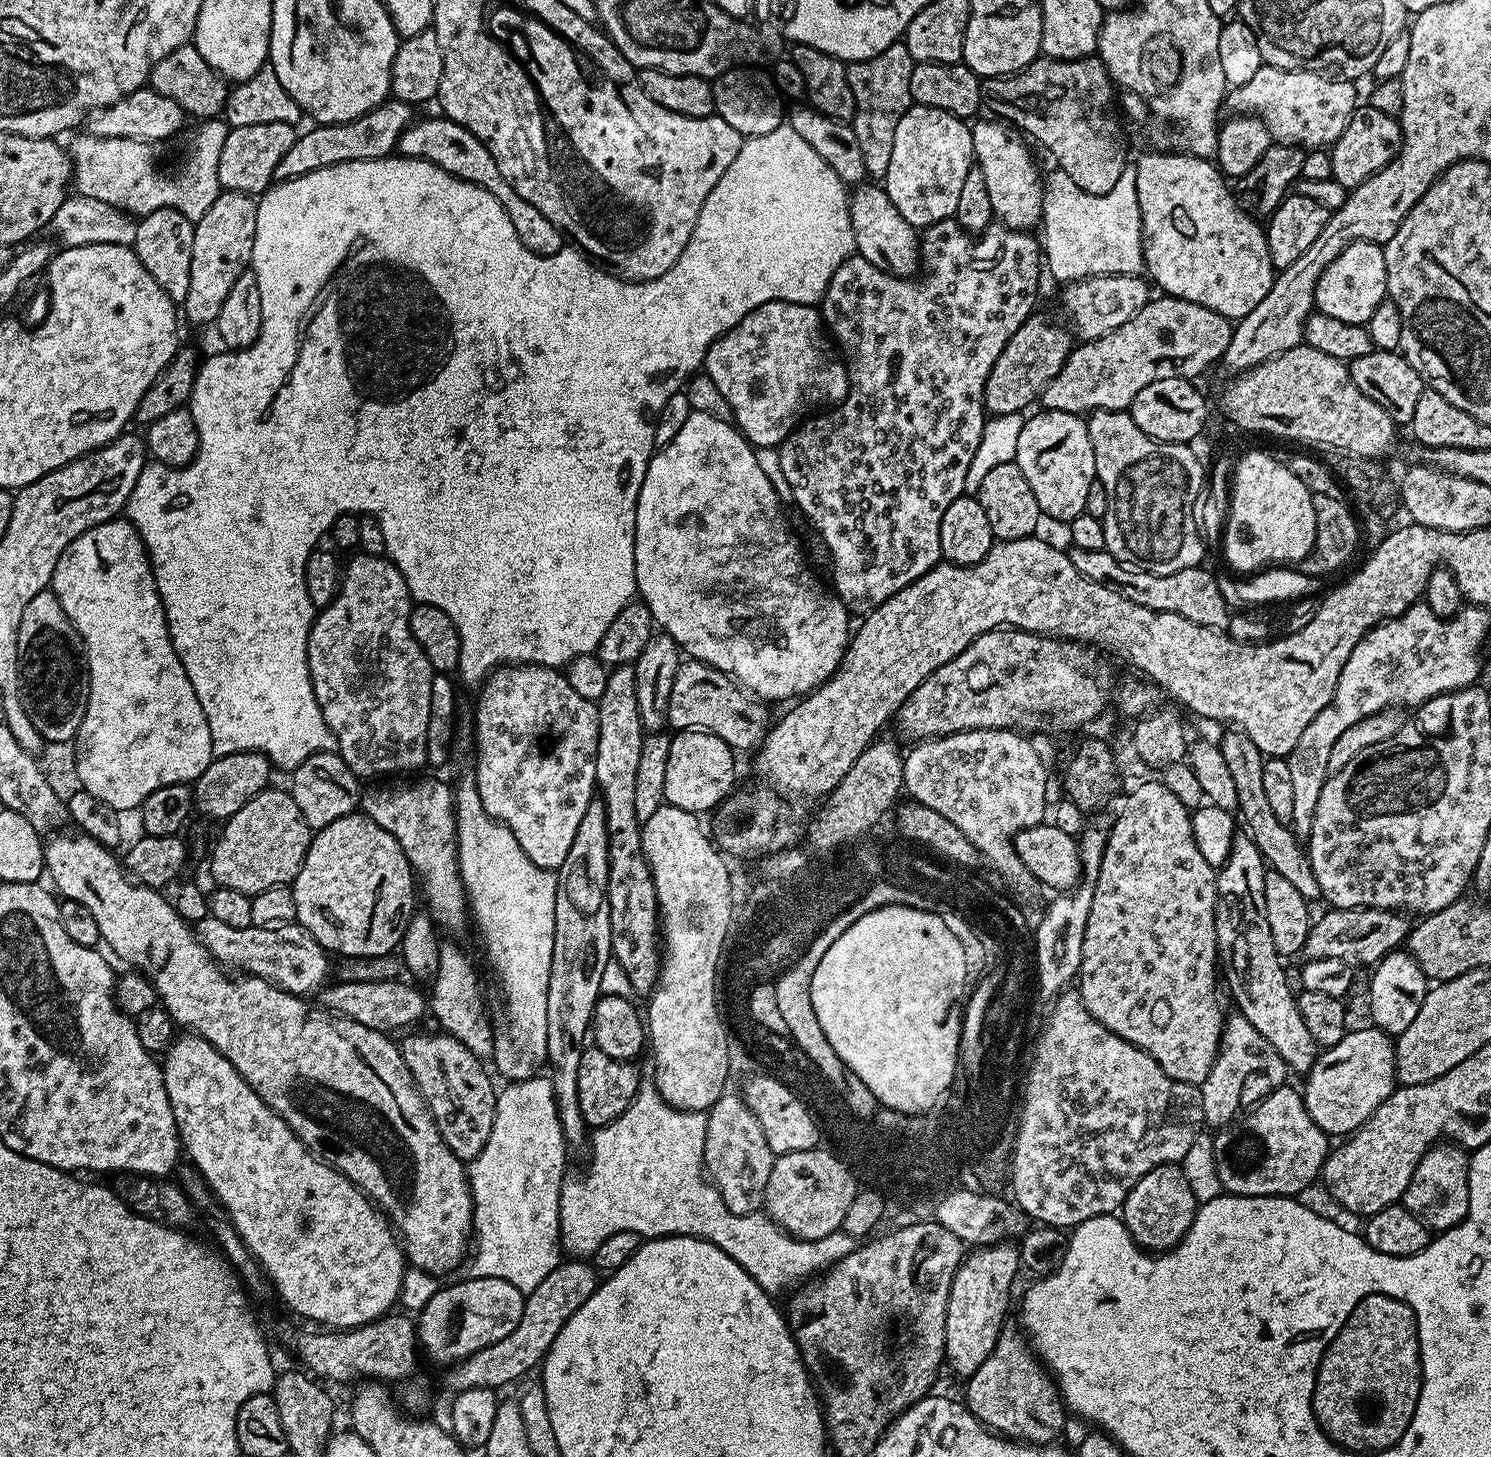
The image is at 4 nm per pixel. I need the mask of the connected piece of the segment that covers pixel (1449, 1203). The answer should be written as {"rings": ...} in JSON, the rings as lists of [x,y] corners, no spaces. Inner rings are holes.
{"rings":[[[1441,1142],[1425,1152],[1422,1162],[1410,1178],[1410,1186],[1404,1192],[1404,1208],[1413,1212],[1429,1229],[1437,1233],[1447,1232],[1458,1226],[1468,1216],[1470,1206],[1470,1178],[1468,1162],[1470,1156],[1459,1144]]]}

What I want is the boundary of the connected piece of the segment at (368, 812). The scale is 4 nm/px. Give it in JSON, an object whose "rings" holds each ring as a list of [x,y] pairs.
{"rings":[[[400,778],[397,784],[392,782],[376,782],[373,788],[365,787],[362,792],[362,811],[365,816],[378,822],[382,830],[389,832],[402,846],[406,858],[412,863],[412,871],[422,885],[422,900],[428,903],[426,912],[432,917],[437,929],[445,928],[448,932],[464,932],[470,928],[470,909],[468,895],[464,892],[464,884],[460,881],[460,864],[456,860],[456,806],[454,792],[440,780],[412,780],[416,778]]]}

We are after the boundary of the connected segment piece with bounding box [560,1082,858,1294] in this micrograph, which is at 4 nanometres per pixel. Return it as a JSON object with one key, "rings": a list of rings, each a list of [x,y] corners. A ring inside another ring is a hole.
{"rings":[[[641,1083],[640,1091],[628,1109],[617,1120],[591,1133],[592,1157],[588,1160],[588,1173],[577,1180],[565,1179],[560,1187],[560,1243],[563,1251],[576,1258],[591,1257],[598,1246],[602,1246],[610,1234],[618,1234],[618,1230],[637,1232],[641,1238],[696,1236],[730,1254],[730,1258],[734,1258],[734,1262],[738,1262],[738,1266],[742,1266],[742,1270],[746,1270],[746,1274],[750,1274],[764,1292],[777,1294],[787,1293],[811,1281],[858,1247],[857,1237],[843,1230],[826,1234],[826,1238],[800,1240],[779,1228],[763,1211],[750,1214],[730,1211],[722,1194],[706,1175],[704,1143],[707,1125],[705,1113],[678,1110],[666,1103],[662,1094],[658,1094],[655,1083]]]}

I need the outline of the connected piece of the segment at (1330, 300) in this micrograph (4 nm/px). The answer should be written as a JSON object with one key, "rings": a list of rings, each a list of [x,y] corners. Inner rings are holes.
{"rings":[[[1359,240],[1346,246],[1346,250],[1342,250],[1342,254],[1338,254],[1330,266],[1326,266],[1322,278],[1318,278],[1316,308],[1330,314],[1330,318],[1339,318],[1347,324],[1367,325],[1387,294],[1388,275],[1383,247]]]}

